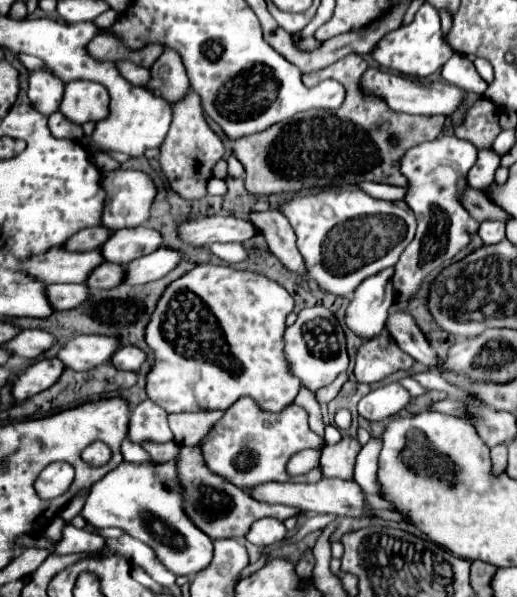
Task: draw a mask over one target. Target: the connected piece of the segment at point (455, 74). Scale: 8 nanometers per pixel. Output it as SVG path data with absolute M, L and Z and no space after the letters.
M455 53L443 66L443 72L436 72L431 75L429 80L440 80L445 78L445 82L459 86L467 92L475 92L475 94L483 94L487 84L485 80L481 80L481 76L477 74L477 70L473 68L473 62L466 55Z

